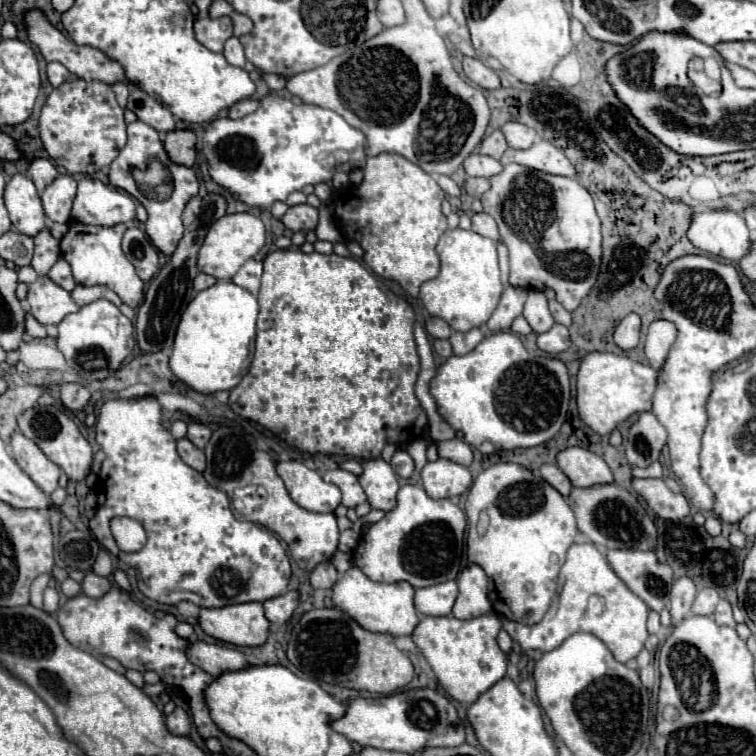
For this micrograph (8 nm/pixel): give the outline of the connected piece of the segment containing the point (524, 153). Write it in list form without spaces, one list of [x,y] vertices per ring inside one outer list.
[[[537,141],[529,149],[507,149],[499,161],[503,165],[519,163],[523,167],[545,171],[551,175],[563,175],[563,177],[577,175],[573,163],[549,141]]]

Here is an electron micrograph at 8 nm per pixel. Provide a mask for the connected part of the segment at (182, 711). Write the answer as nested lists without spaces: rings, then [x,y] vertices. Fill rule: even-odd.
[[[177,707],[171,715],[167,715],[167,729],[173,733],[173,735],[189,735],[191,731],[191,715],[187,713],[185,707]]]

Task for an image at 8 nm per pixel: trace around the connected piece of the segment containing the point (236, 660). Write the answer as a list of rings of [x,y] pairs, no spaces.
[[[199,639],[189,641],[187,657],[193,665],[205,673],[217,677],[223,671],[237,671],[249,667],[245,655],[239,649],[225,644],[207,643]]]

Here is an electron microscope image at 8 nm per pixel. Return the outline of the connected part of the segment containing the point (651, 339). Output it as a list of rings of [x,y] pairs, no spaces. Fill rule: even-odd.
[[[657,317],[649,325],[647,341],[645,341],[645,357],[647,357],[647,361],[649,361],[651,367],[659,369],[665,363],[667,353],[669,353],[671,345],[675,343],[675,339],[677,339],[677,327],[675,327],[675,323]]]

